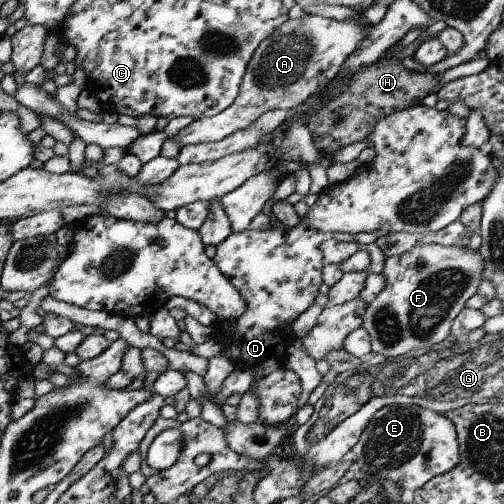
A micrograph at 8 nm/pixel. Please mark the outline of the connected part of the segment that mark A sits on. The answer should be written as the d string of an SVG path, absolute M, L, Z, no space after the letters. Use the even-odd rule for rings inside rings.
M313 15L295 20L288 19L277 30L273 30L269 37L261 40L261 44L253 52L247 70L240 80L239 94L231 102L231 105L214 116L197 118L197 120L187 124L185 128L181 128L175 136L171 136L170 140L179 142L181 147L187 144L219 142L237 130L245 130L247 126L251 126L251 122L255 122L265 112L274 109L283 109L287 112L292 107L302 104L312 93L317 93L327 87L329 82L338 74L345 58L348 58L349 54L355 51L359 40L365 37L363 25L365 25L363 19L361 19L361 24L357 20L337 22L337 20Z

